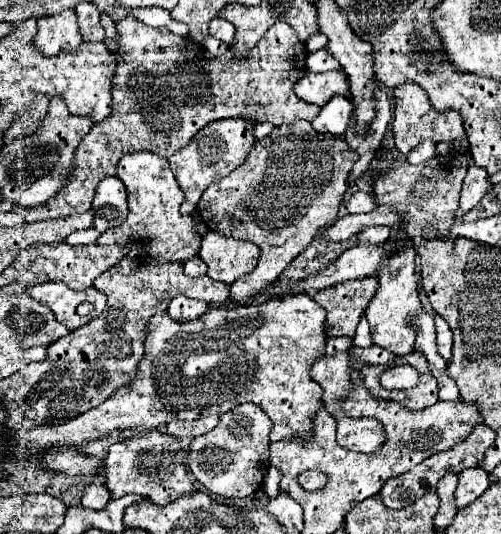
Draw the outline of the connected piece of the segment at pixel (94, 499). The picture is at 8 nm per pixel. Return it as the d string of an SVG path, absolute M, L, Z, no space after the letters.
M91 483L85 487L85 493L83 493L83 507L89 507L89 509L103 509L107 503L111 501L111 495L107 491L105 485L99 485L99 483Z

